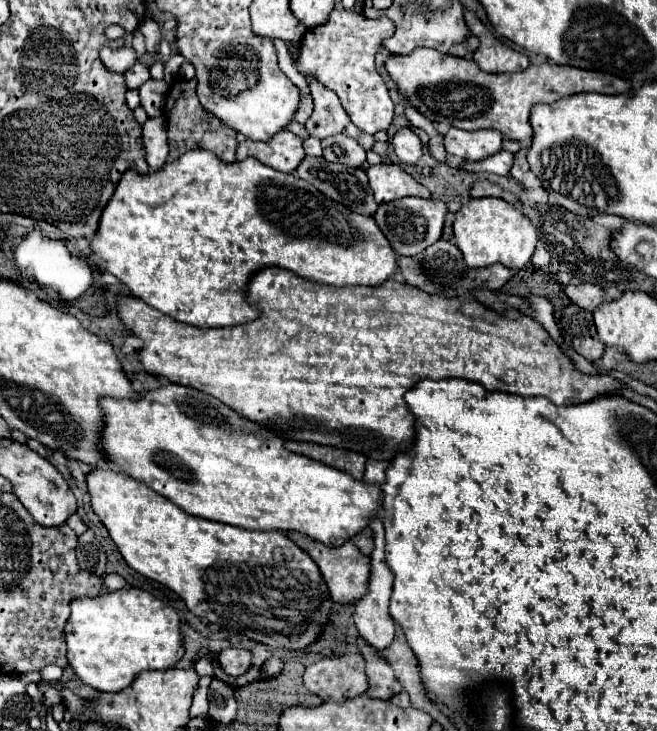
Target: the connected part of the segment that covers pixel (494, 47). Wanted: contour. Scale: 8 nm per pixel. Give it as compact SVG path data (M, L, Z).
M466 11L464 19L468 29L480 39L480 47L474 53L474 61L480 65L482 71L514 73L514 71L524 71L528 67L528 57L524 53L510 49L500 39L496 39L472 11Z

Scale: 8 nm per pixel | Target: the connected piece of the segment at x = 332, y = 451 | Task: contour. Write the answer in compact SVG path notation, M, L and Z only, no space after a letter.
M286 441L284 447L294 453L302 453L314 461L320 461L320 463L326 463L340 471L346 471L356 479L364 477L366 457L360 453L340 449L340 447L324 447L324 445L316 445L316 443L298 443L298 441Z

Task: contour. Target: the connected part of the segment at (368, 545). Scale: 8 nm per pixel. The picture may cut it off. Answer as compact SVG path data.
M364 529L362 533L358 533L356 537L352 537L352 541L358 545L358 549L364 555L370 555L372 549L374 549L374 537L372 537L372 531L370 529Z

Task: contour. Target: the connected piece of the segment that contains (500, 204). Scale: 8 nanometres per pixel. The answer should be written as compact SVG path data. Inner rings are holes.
M482 197L470 199L458 209L454 219L454 237L466 265L472 269L490 267L494 263L502 263L508 269L524 269L538 243L538 229L522 211L504 199Z

